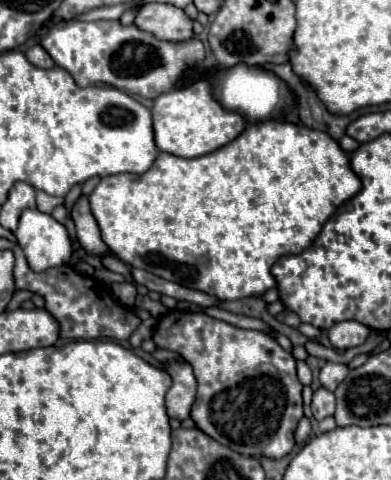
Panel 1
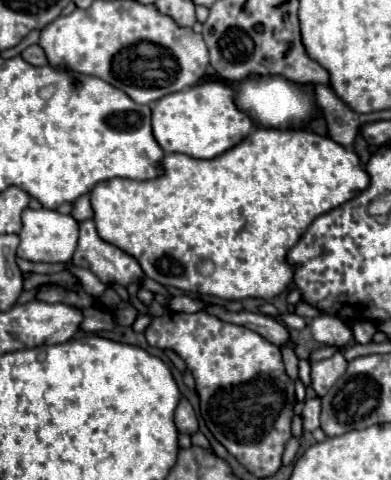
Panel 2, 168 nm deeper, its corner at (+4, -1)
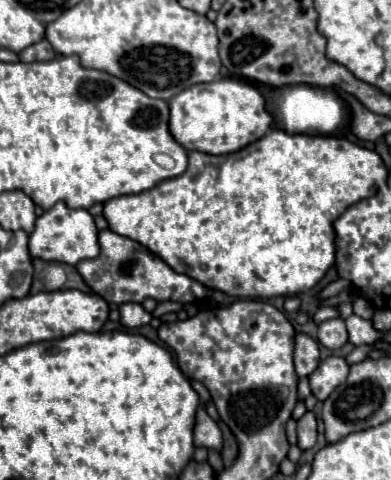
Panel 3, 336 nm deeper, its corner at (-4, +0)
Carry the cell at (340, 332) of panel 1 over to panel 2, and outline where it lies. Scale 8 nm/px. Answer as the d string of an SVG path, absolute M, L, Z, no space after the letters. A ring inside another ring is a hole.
M320 315L310 323L312 337L324 345L346 347L352 343L352 331L346 327L344 321L332 315Z

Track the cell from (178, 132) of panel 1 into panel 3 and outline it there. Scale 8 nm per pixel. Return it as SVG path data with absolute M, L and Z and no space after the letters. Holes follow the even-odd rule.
M222 78L208 84L194 84L170 102L168 128L174 140L186 150L198 150L206 154L230 154L256 142L266 134L272 124L272 116L266 110L262 94L244 80Z

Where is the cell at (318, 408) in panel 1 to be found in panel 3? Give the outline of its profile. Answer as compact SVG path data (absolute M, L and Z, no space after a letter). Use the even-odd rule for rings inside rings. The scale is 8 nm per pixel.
M310 410L298 420L298 446L308 450L316 444L316 414Z

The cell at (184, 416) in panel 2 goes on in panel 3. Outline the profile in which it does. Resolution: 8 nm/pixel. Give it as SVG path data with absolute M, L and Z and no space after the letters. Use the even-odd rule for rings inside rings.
M204 408L196 410L196 424L194 424L194 444L206 448L222 448L222 434L216 422L206 414Z

